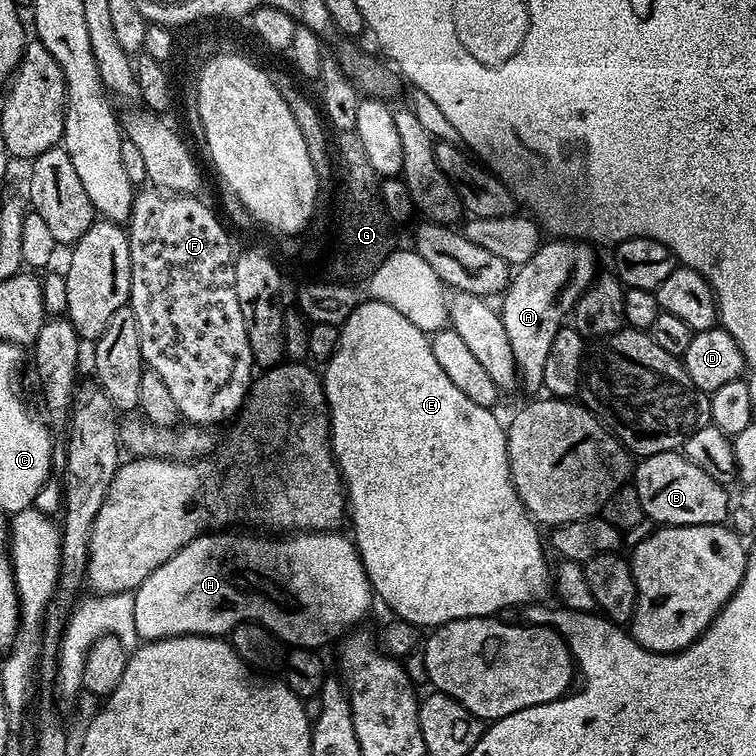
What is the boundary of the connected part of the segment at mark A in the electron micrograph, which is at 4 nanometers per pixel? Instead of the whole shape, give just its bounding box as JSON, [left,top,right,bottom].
[498,238,598,389]

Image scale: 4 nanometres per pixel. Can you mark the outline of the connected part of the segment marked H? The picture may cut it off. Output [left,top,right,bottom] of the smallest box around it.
[134,530,374,646]

